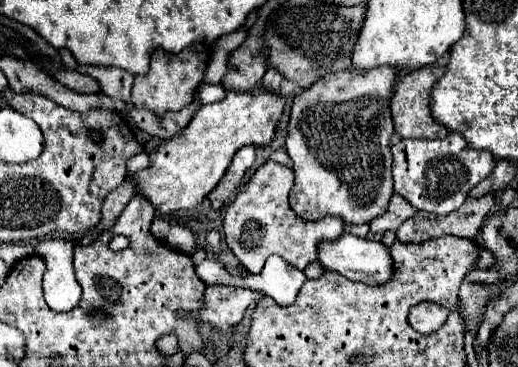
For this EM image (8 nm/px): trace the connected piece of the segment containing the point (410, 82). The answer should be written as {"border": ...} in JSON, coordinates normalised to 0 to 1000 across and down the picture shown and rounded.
{"border":[[[820,180],[820,185],[793,191],[790,202],[774,207],[770,223],[763,229],[763,256],[755,272],[755,311],[759,311],[759,332],[763,332],[763,360],[774,376],[832,376],[832,381],[840,381],[840,376],[859,376],[867,365],[867,354],[859,343],[840,332],[840,322],[832,316],[832,300],[828,300],[832,240],[855,202],[859,202],[855,180]]]}

